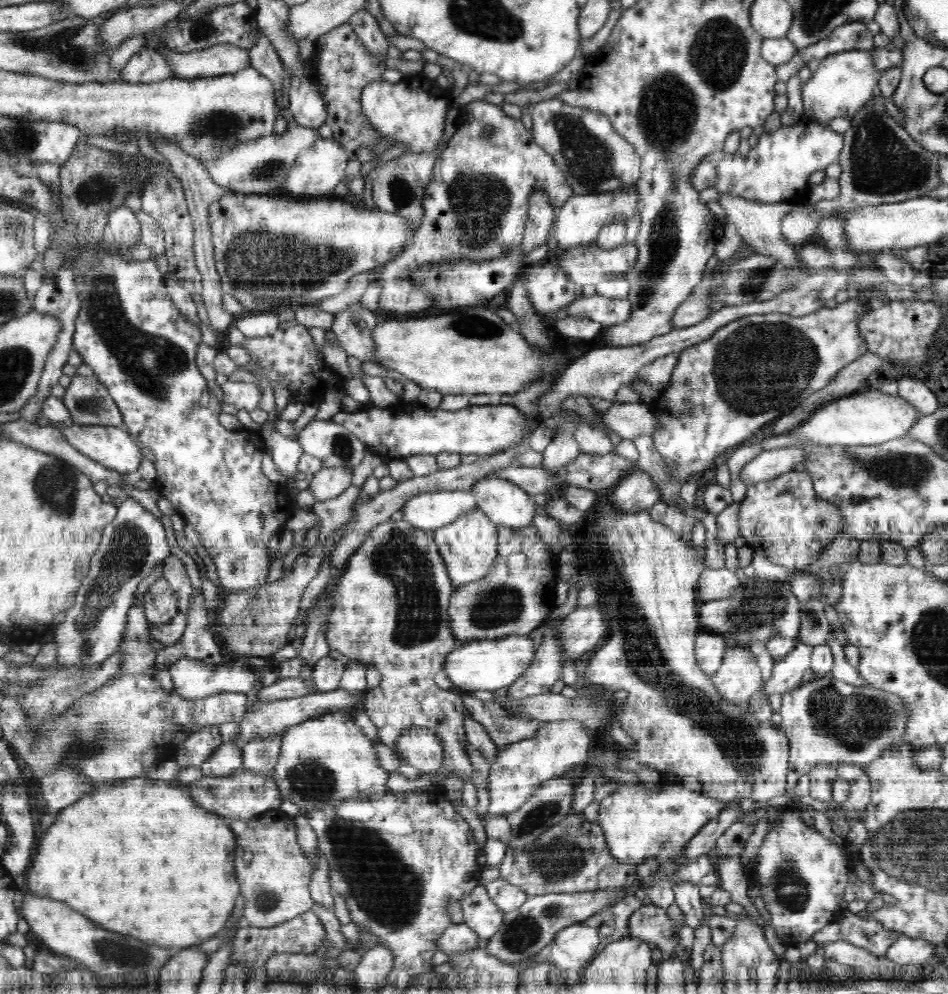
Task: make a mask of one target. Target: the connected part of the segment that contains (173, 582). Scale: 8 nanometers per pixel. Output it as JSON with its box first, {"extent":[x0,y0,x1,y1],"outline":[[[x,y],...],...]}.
{"extent":[162,556,193,616],"outline":[[[169,556],[162,562],[163,577],[170,584],[171,588],[176,593],[178,599],[178,608],[180,615],[185,616],[190,606],[190,598],[192,597],[193,586],[186,573],[186,566],[176,556]]]}

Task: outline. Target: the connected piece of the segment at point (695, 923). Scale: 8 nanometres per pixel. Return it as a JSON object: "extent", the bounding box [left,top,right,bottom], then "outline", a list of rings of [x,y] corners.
{"extent":[672,881,702,929],"outline":[[[678,881],[672,883],[672,890],[675,896],[675,903],[682,911],[684,923],[697,929],[702,922],[702,897],[698,893],[700,886],[698,883],[690,881]]]}

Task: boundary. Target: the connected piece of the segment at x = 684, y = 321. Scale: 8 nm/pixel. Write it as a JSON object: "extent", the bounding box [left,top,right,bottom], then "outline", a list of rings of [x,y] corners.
{"extent":[672,270,714,328],"outline":[[[714,270],[703,278],[692,294],[674,310],[674,316],[672,316],[674,327],[680,328],[698,324],[710,314],[712,284],[714,284]]]}

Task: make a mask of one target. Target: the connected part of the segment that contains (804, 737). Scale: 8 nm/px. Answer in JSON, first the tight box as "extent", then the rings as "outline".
{"extent":[767,676,908,808],"outline":[[[832,676],[796,686],[782,696],[779,728],[790,743],[787,789],[784,794],[767,800],[768,806],[786,808],[800,776],[808,774],[816,765],[837,767],[846,763],[867,765],[880,758],[888,746],[904,741],[908,724],[908,707],[896,694],[875,687],[855,688]]]}

